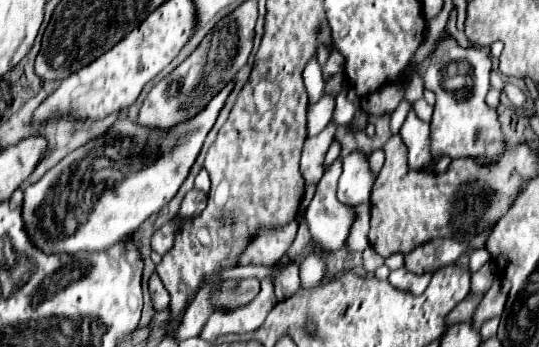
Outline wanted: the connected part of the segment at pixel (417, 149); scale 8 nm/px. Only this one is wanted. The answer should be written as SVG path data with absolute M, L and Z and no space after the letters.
M413 109L409 111L399 135L407 145L407 163L411 171L421 169L431 161L429 159L429 123L421 121Z

